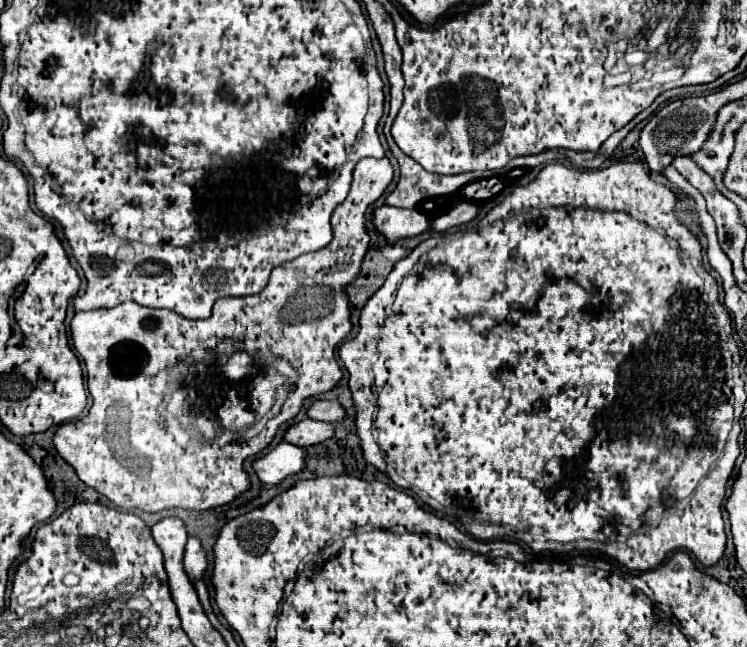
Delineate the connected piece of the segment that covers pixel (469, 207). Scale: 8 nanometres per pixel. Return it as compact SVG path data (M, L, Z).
M459 202L457 206L453 206L449 212L441 214L439 218L433 218L431 224L429 224L429 230L435 230L435 232L445 232L453 226L459 226L459 224L465 224L469 220L475 218L479 206L475 202Z

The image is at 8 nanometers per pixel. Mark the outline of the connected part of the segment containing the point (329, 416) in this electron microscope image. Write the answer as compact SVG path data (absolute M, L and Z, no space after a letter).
M315 400L309 410L307 416L311 420L321 420L321 422L337 422L345 416L345 410L341 408L341 404L337 400Z

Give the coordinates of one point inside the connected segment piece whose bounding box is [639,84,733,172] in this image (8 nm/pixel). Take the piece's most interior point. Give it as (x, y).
(678, 129)

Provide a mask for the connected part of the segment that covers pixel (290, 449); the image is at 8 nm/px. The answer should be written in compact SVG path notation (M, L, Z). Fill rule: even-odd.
M279 442L269 454L253 462L253 470L263 484L279 484L285 476L303 468L303 450L289 442Z

